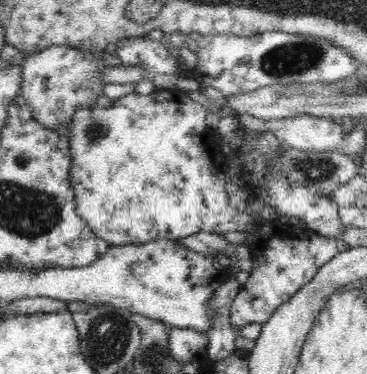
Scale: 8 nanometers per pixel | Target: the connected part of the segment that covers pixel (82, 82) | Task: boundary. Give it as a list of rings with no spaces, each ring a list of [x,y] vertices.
[[[51,46],[46,50],[28,54],[25,62],[22,62],[22,87],[20,92],[22,97],[25,98],[33,116],[43,126],[47,128],[55,128],[56,126],[71,126],[73,122],[73,114],[77,108],[84,106],[85,108],[97,108],[97,100],[103,94],[105,88],[105,81],[101,79],[101,70],[106,68],[109,63],[107,57],[102,59],[97,58],[98,53],[90,52],[89,50],[77,50],[69,46]]]

